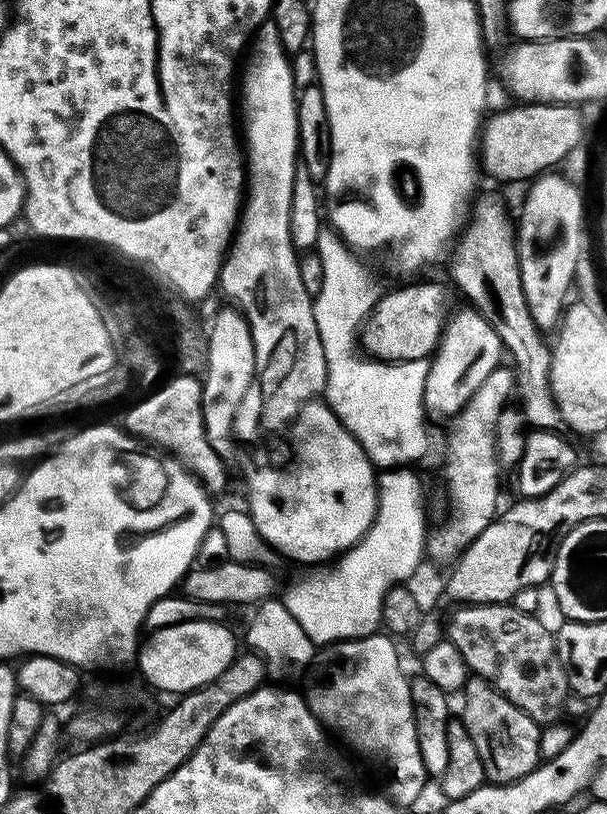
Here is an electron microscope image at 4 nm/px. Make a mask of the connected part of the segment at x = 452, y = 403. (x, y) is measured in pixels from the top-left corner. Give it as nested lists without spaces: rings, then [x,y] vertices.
[[[469,311],[447,321],[439,345],[431,357],[425,392],[427,405],[434,412],[459,415],[486,378],[501,363],[500,354],[503,355],[504,349],[496,332],[478,311]]]

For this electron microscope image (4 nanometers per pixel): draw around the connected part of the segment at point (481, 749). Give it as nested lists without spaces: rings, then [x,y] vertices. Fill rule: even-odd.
[[[479,674],[469,675],[462,689],[463,696],[464,709],[458,712],[458,716],[464,721],[470,742],[474,742],[479,767],[484,767],[500,786],[508,786],[535,770],[542,760],[541,725],[516,706],[491,680],[485,680]]]

